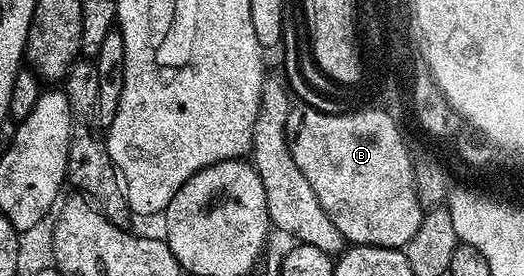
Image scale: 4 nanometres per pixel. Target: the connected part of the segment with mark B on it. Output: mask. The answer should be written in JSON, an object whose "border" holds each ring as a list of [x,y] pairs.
{"border":[[[293,104],[290,105],[289,115],[287,116],[287,144],[289,145],[291,156],[299,164],[300,171],[303,172],[304,176],[307,176],[307,181],[311,184],[312,191],[315,192],[316,199],[319,200],[323,212],[327,212],[327,216],[331,216],[331,224],[335,224],[335,228],[339,228],[339,232],[345,238],[346,243],[359,246],[405,248],[412,237],[420,230],[423,211],[417,195],[416,169],[415,164],[413,164],[414,155],[407,148],[402,148],[400,142],[398,142],[397,132],[393,128],[393,123],[384,114],[359,114],[355,111],[353,117],[337,118],[334,114],[319,112],[315,108],[304,104]]]}

